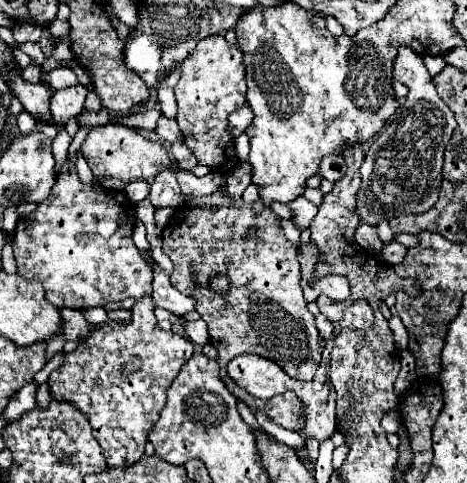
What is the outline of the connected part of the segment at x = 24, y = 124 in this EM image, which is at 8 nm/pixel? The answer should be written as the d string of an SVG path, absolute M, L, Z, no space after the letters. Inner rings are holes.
M22 110L16 121L21 134L28 134L35 128L35 119L27 111Z

